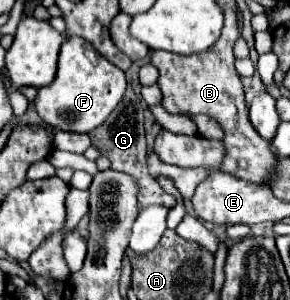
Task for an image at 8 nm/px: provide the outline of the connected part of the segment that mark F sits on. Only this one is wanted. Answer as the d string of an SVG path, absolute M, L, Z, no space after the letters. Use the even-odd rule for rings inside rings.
M69 36L59 54L59 68L53 84L39 88L35 98L35 108L45 124L69 132L91 132L101 126L107 116L117 108L127 88L125 72L105 60L93 44L81 40L79 36Z

